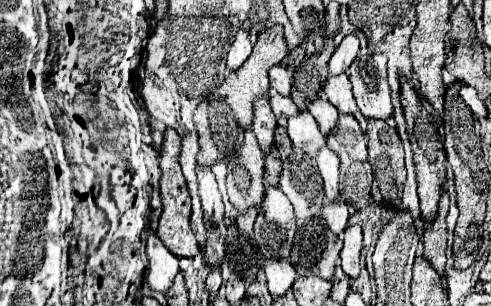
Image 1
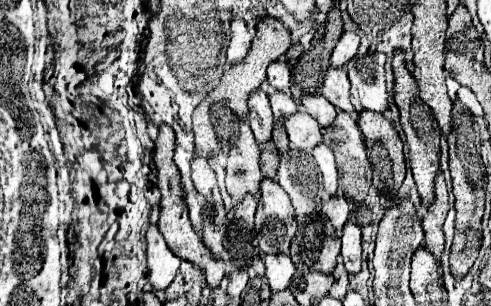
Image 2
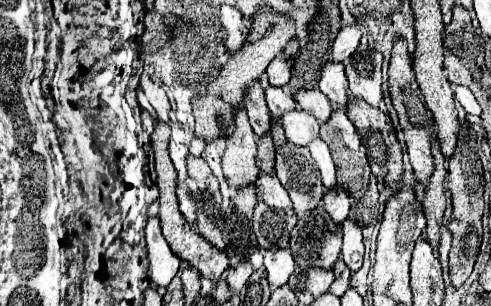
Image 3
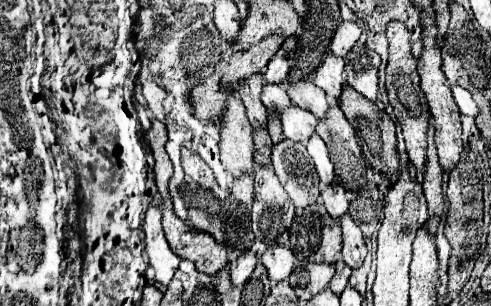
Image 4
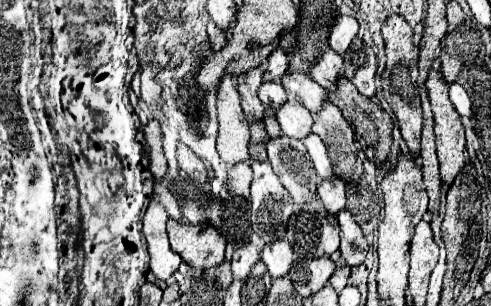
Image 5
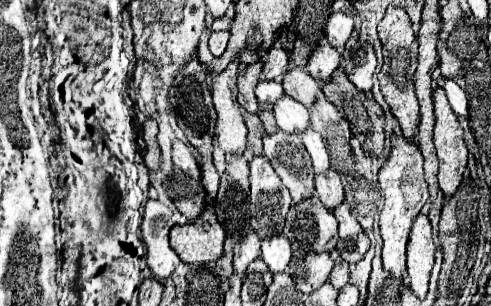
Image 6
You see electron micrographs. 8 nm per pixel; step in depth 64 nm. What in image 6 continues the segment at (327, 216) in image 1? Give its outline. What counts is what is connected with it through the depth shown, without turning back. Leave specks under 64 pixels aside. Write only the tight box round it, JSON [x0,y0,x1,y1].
[316,170,346,210]

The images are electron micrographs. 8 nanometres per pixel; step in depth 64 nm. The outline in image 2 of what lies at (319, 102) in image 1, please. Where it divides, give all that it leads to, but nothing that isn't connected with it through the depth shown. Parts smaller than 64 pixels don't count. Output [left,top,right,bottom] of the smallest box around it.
[302,94,336,128]

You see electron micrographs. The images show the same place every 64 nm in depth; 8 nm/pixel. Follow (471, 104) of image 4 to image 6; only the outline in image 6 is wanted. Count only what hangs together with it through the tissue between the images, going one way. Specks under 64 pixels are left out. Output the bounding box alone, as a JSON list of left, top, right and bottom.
[444,80,468,116]

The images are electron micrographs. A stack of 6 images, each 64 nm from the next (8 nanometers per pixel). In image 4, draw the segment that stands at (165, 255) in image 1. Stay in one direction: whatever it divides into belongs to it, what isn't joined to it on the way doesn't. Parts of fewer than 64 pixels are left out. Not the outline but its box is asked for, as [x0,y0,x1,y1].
[144,206,180,286]

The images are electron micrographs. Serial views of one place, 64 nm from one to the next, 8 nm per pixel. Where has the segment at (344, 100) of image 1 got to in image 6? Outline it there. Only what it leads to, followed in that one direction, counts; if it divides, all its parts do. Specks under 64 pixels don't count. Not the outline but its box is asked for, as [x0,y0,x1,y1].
[308,40,340,84]

